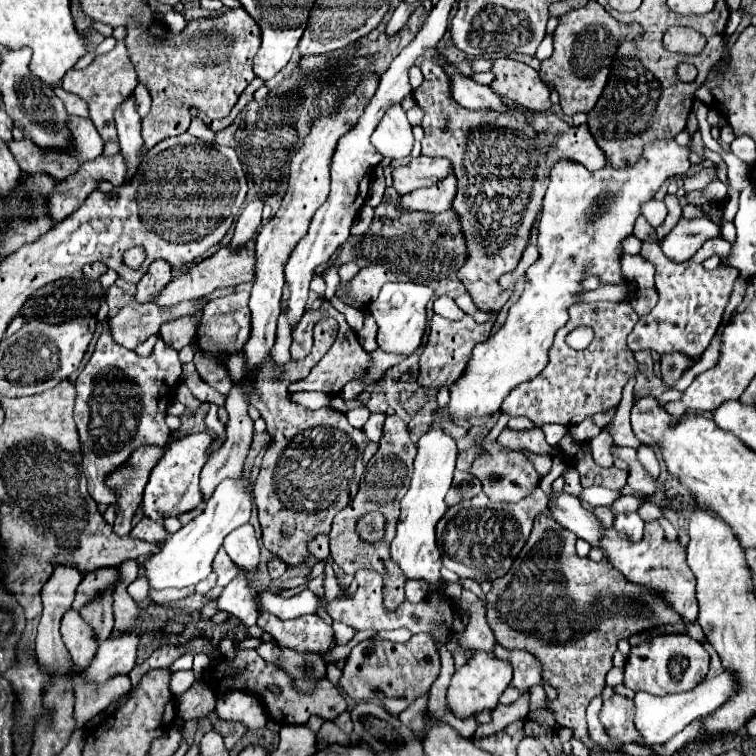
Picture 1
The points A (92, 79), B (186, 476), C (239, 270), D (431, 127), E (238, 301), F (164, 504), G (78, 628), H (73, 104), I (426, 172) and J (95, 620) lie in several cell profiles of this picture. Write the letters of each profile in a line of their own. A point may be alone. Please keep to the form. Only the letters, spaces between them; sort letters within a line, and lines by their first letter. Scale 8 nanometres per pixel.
A
B F
C
D
E
G
H
I
J

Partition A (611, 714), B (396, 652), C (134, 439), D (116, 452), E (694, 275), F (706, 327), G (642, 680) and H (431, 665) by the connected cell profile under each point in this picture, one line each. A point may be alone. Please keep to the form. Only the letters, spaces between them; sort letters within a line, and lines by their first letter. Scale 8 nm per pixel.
A
B H
C D
E F
G

